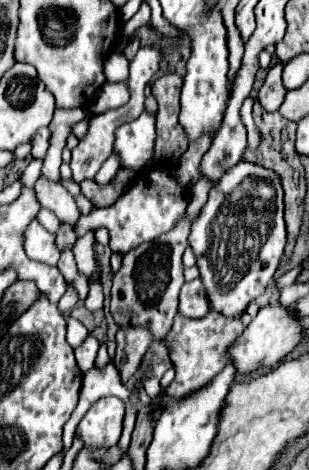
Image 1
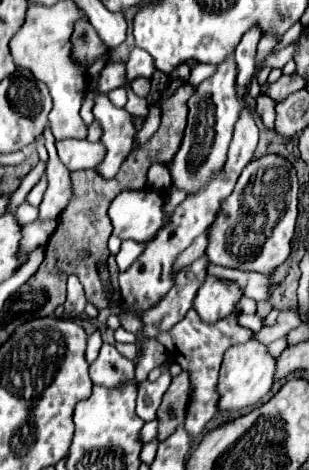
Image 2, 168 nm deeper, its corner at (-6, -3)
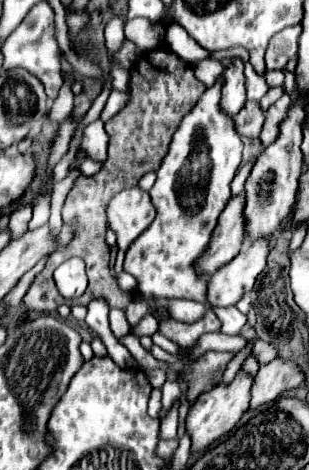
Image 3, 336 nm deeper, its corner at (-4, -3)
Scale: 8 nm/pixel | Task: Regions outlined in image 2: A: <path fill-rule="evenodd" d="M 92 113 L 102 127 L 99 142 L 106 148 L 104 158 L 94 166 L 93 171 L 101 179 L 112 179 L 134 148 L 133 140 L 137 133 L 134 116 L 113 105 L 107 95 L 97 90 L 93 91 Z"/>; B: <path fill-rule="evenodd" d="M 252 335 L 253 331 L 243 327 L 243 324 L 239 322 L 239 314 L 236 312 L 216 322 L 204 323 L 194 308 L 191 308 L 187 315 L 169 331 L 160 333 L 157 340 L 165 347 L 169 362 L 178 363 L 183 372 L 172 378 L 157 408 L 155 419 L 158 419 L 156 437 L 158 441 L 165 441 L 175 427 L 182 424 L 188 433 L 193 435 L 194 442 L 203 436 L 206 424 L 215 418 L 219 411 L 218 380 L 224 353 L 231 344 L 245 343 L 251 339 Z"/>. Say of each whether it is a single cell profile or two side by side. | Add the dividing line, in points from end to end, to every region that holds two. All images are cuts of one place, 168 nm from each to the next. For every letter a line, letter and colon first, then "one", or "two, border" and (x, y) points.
A: one
B: two, border (183, 372), (188, 376), (188, 399), (184, 408), (183, 424)

